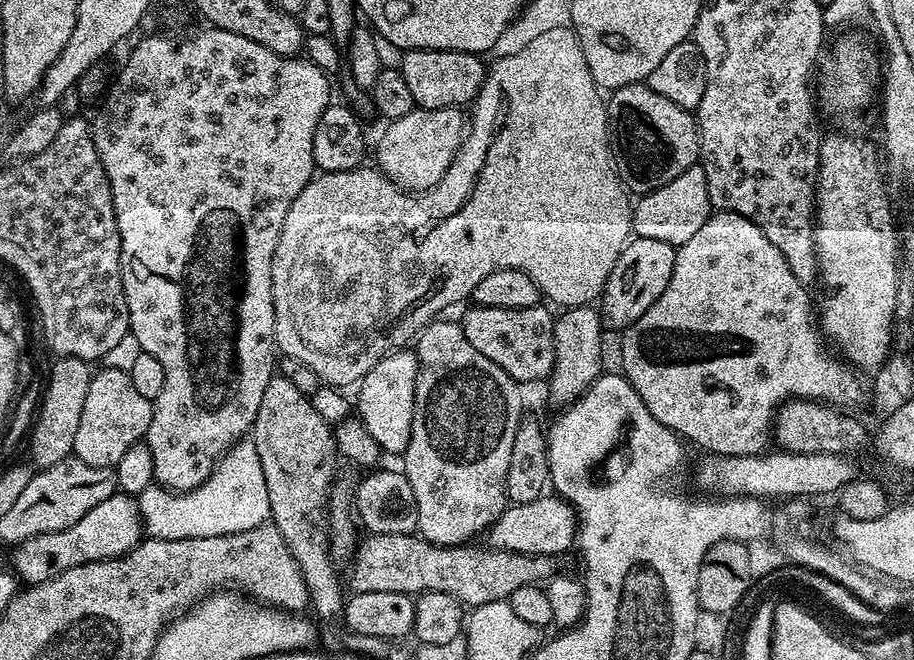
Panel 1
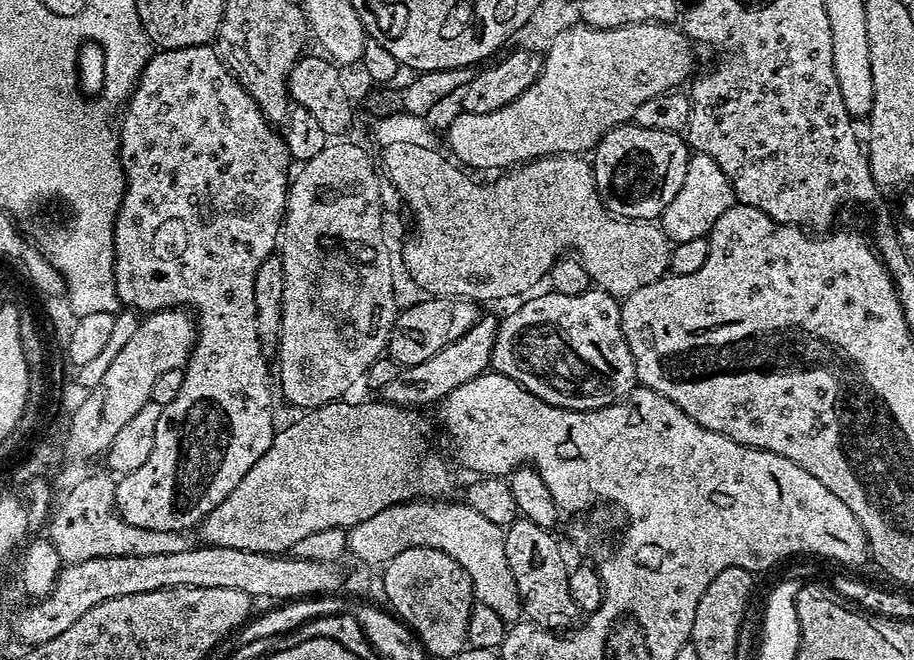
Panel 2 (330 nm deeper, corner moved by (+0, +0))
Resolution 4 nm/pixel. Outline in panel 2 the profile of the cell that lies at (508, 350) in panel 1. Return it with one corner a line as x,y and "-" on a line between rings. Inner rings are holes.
551,290
545,292
545,296
533,295
528,298
533,300
520,302
525,304
518,305
505,320
501,319
497,323
491,371
500,372
506,378
518,382
542,402
575,412
596,412
629,396
638,381
634,357
622,334
621,301
609,292
599,290
589,290
577,296
558,294

